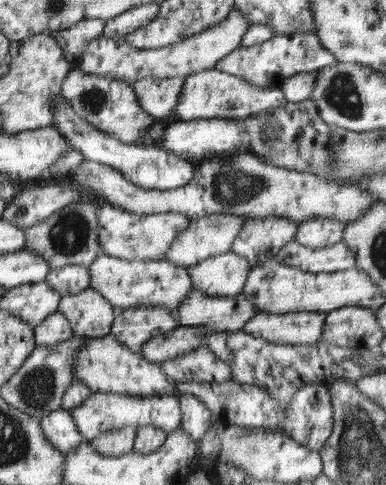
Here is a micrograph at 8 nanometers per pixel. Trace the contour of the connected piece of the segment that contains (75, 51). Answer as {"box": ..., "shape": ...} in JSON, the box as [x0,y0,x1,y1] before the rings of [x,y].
{"box":[50,19,104,60],"shape":[[[87,19],[64,31],[53,32],[50,37],[59,42],[67,57],[72,60],[81,57],[89,42],[102,36],[103,29],[104,21],[101,19]]]}

